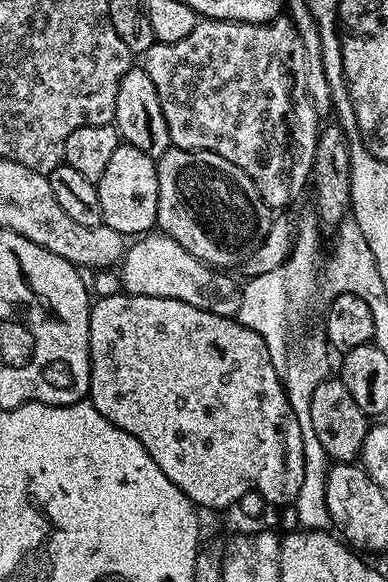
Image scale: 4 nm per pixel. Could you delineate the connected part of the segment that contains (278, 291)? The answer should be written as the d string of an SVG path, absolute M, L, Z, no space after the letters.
M306 223L300 224L299 234L295 240L293 251L281 267L274 271L269 271L269 275L257 275L250 278L242 286L243 294L241 295L241 307L239 308L237 319L245 327L257 331L273 359L273 367L279 372L283 379L283 390L287 392L289 403L297 415L297 423L301 423L301 439L305 447L305 475L301 479L301 491L297 491L294 507L297 509L297 516L300 520L300 526L307 531L327 531L332 528L329 519L329 507L325 504L325 485L327 483L327 470L329 468L329 458L325 447L321 447L321 439L317 439L317 431L313 431L313 415L309 415L309 407L313 403L313 391L325 380L325 373L315 369L315 357L311 353L295 353L291 346L291 336L294 335L295 329L303 325L303 320L307 317L307 312L311 309L311 304L315 301L315 296L319 293L319 233L311 225Z

